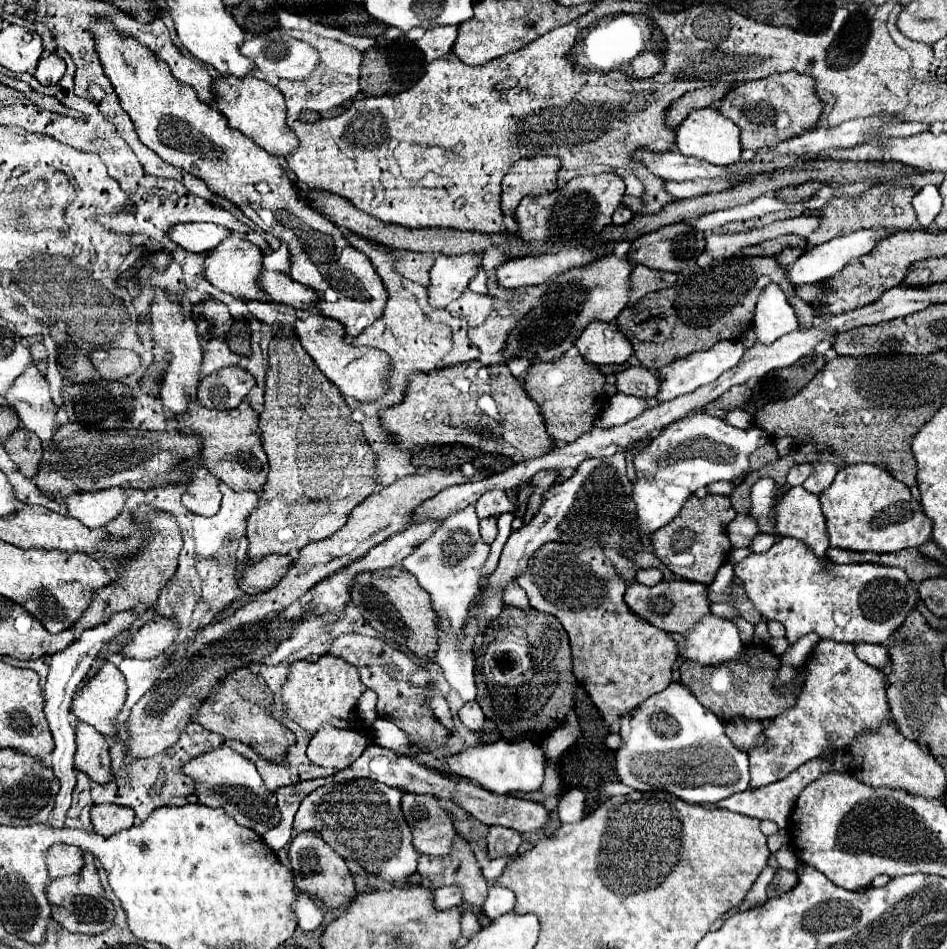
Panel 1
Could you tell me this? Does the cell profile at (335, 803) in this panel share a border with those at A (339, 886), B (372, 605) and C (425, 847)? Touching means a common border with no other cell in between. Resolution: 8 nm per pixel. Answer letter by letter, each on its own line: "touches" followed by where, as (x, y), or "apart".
A: touches (322, 837)
B: apart
C: touches (408, 824)

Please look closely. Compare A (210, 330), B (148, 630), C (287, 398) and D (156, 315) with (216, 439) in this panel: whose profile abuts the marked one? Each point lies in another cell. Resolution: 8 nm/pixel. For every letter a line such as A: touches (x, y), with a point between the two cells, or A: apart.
A: apart
B: apart
C: touches (263, 450)
D: touches (183, 411)

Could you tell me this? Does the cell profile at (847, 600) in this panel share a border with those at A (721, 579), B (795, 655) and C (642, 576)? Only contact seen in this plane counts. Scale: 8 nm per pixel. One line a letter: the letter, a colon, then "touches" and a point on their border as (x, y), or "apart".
A: touches (734, 573)
B: touches (806, 634)
C: apart

